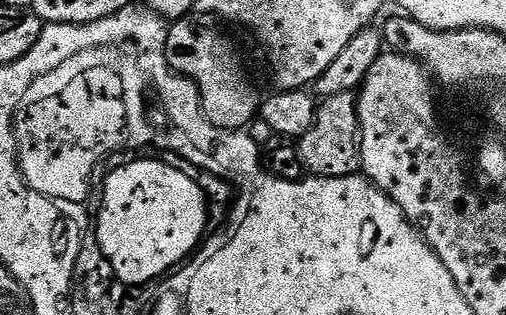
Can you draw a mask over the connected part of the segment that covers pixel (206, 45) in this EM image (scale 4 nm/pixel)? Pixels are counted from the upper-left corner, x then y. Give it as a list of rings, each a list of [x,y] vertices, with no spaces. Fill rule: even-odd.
[[[194,16],[177,19],[168,30],[166,59],[174,73],[182,74],[196,83],[202,94],[204,116],[208,116],[216,128],[242,132],[254,117],[259,117],[258,90],[250,83],[229,36],[221,34],[216,27],[206,22],[197,22]]]

